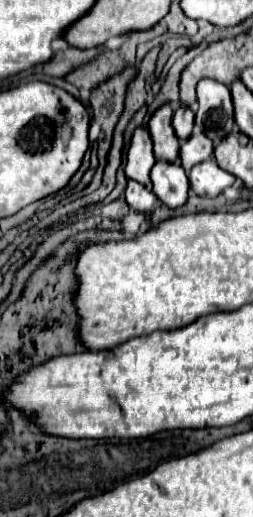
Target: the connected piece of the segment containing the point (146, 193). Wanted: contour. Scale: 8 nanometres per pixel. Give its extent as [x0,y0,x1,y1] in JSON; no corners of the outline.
[125,179,157,213]

